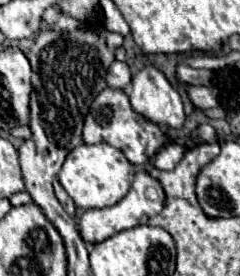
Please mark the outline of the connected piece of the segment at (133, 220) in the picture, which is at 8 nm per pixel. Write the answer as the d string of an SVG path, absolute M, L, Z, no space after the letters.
M137 172L135 174L135 180L131 184L131 190L127 192L127 196L123 200L119 200L117 204L109 206L109 208L93 208L93 210L87 210L81 220L79 220L79 232L83 236L85 242L89 244L97 244L97 242L103 242L105 238L121 232L121 230L127 230L127 228L135 228L139 224L147 224L147 220L155 214L161 212L165 204L165 192L163 192L163 186L159 184L159 180L155 180L149 172Z

